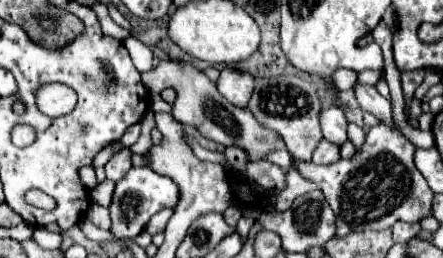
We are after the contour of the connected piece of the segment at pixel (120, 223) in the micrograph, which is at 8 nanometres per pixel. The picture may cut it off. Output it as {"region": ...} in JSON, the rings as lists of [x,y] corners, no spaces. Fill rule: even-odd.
{"region":[[[132,168],[118,184],[112,194],[112,202],[108,206],[112,226],[110,232],[118,240],[134,240],[148,224],[148,220],[160,212],[162,208],[174,208],[178,202],[178,186],[166,178],[156,174],[150,168]]]}

